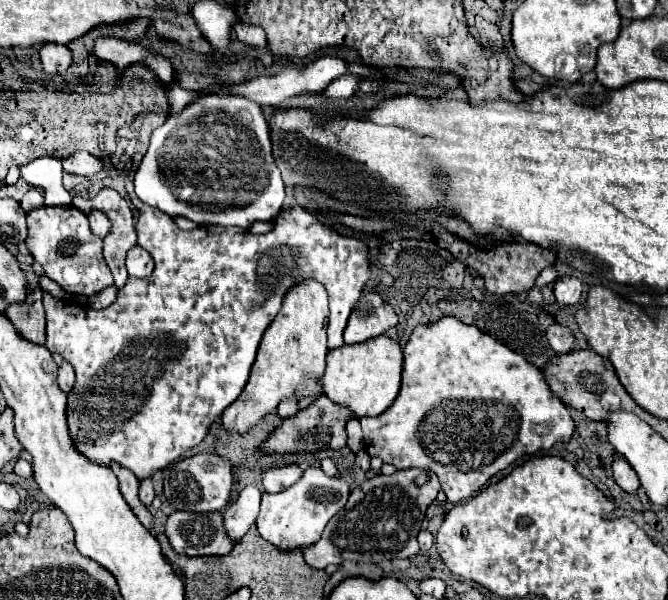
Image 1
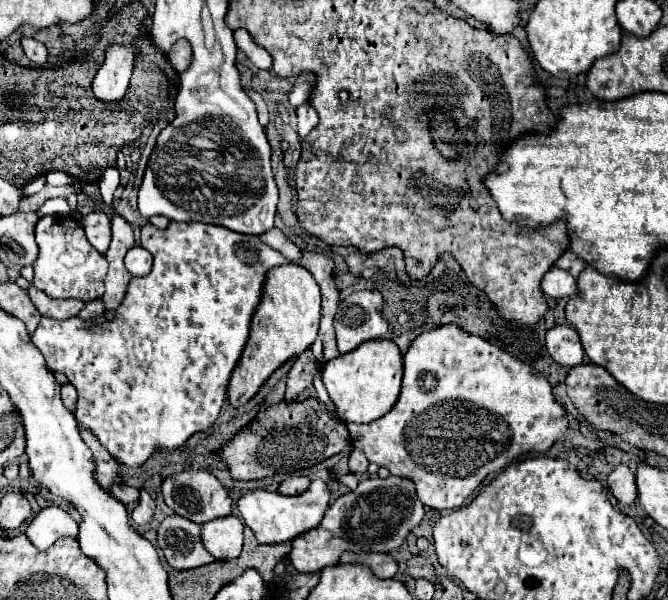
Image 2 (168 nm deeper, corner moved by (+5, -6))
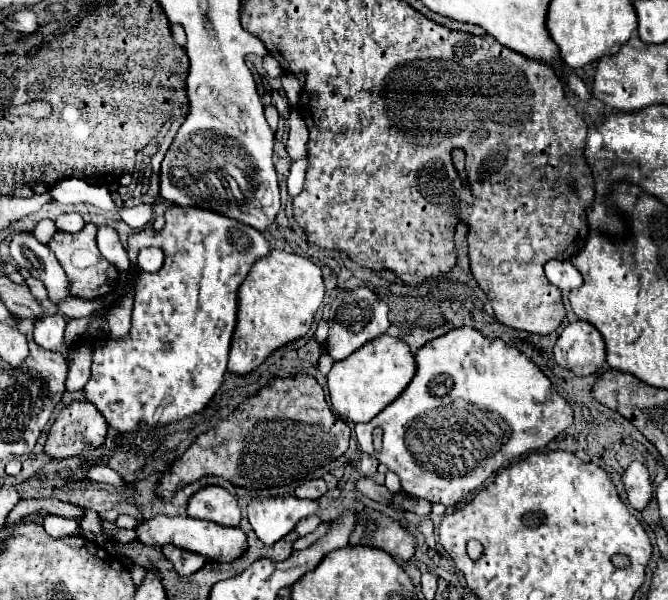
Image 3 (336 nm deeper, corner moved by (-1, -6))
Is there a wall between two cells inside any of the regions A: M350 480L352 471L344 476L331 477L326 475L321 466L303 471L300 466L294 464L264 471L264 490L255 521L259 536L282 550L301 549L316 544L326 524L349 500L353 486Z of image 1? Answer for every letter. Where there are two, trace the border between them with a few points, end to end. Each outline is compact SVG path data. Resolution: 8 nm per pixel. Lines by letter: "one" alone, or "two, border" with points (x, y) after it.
A: two, border (303, 471), (301, 478), (296, 483), (280, 491), (268, 492), (263, 490)

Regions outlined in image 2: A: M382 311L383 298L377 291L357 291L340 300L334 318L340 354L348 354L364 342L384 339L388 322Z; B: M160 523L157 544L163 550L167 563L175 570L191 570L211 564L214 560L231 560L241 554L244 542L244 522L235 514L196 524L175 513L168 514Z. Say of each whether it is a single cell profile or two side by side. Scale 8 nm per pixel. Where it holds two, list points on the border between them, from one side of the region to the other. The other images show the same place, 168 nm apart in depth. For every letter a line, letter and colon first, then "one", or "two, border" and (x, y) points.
A: one
B: two, border (200, 524), (202, 544), (215, 559)

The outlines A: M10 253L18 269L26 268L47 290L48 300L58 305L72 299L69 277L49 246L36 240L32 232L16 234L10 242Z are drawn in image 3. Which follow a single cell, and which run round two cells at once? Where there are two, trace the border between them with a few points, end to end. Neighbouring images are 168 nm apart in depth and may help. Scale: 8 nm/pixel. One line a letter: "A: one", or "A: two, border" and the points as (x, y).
A: one

